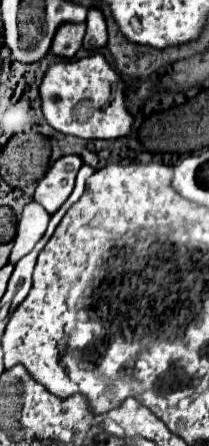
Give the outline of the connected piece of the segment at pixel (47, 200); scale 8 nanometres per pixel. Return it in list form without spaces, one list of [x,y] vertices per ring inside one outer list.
[[[78,155],[60,157],[40,179],[34,193],[34,201],[38,201],[50,215],[56,213],[60,205],[70,197],[80,167],[82,167],[82,159]]]

